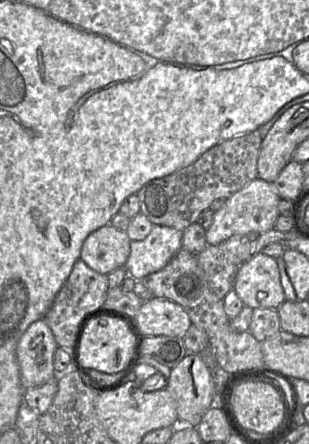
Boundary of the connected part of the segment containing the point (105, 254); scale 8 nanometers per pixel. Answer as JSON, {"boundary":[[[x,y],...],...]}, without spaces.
{"boundary":[[[109,223],[85,239],[80,259],[94,271],[107,275],[125,265],[130,254],[130,242],[126,231],[117,229]]]}

